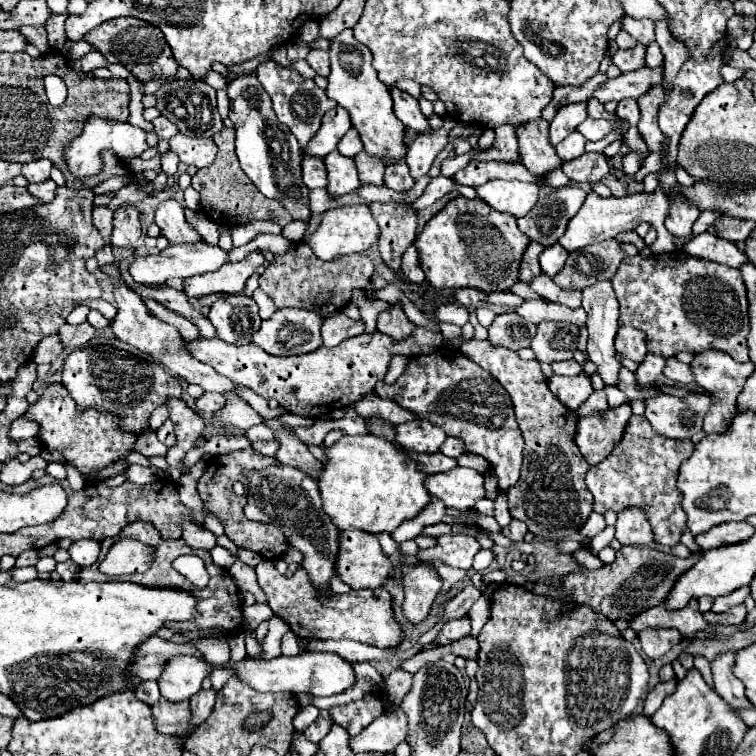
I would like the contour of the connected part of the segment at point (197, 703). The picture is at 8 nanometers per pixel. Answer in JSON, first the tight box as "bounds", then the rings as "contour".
{"bounds":[188,690,216,734],"contour":[[[200,690],[196,696],[190,698],[190,708],[192,708],[192,728],[188,730],[190,734],[212,714],[214,698],[216,698],[214,690]]]}

